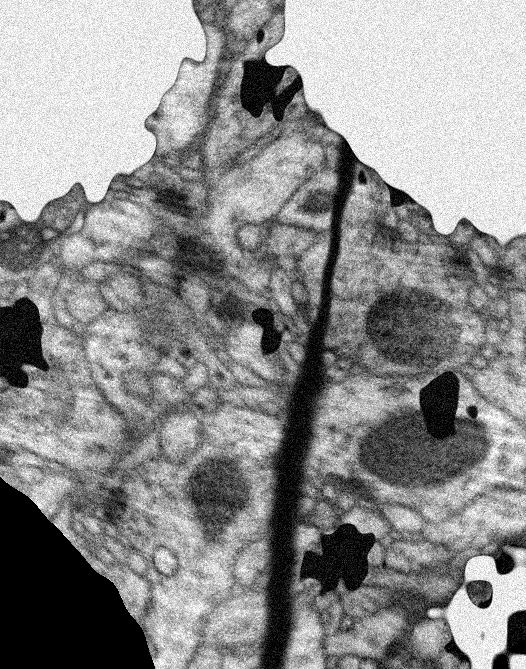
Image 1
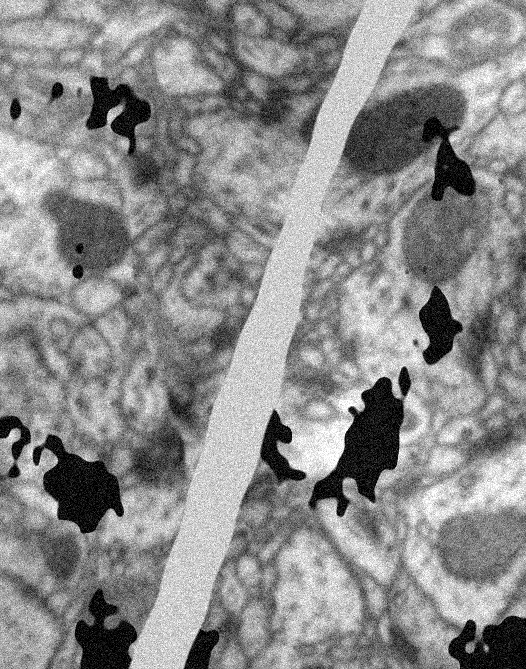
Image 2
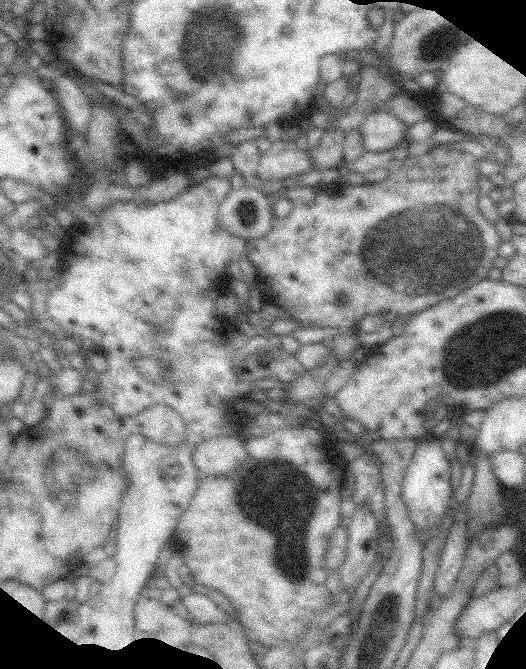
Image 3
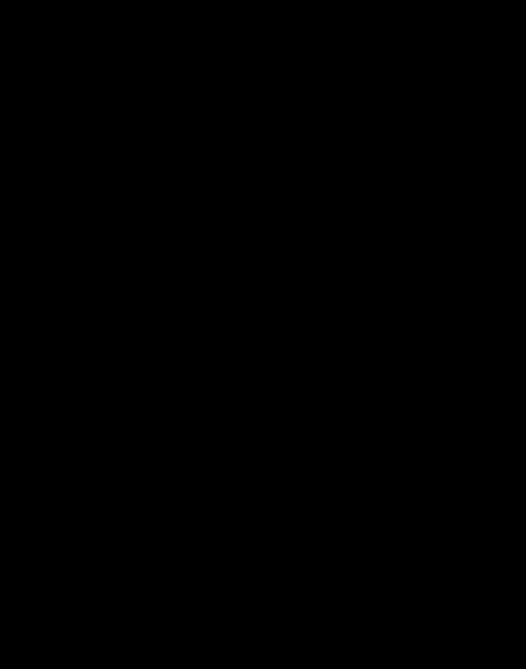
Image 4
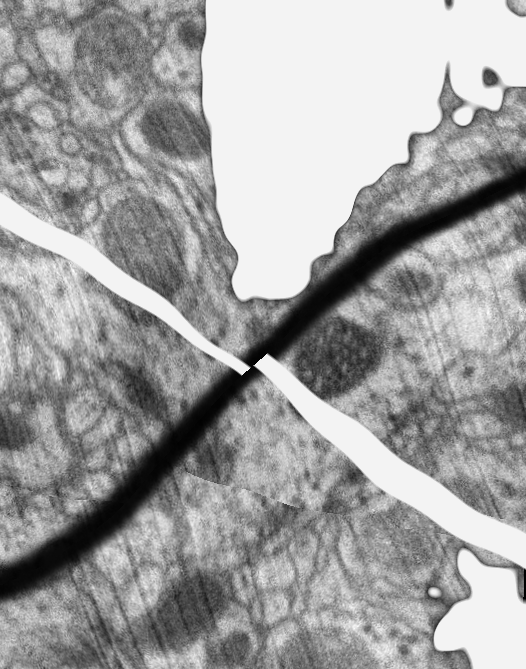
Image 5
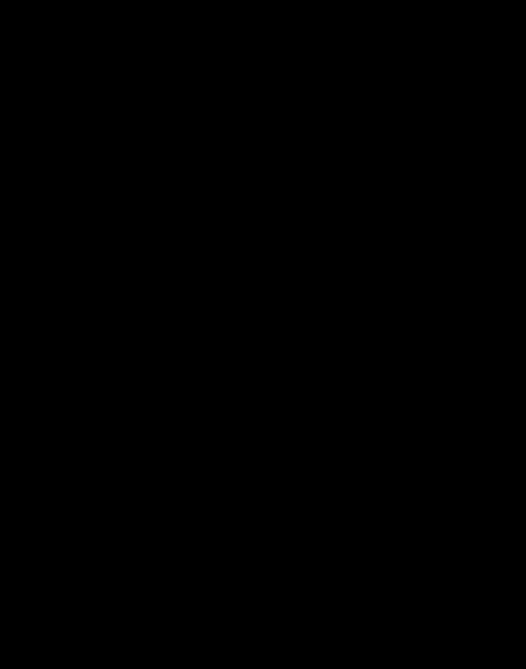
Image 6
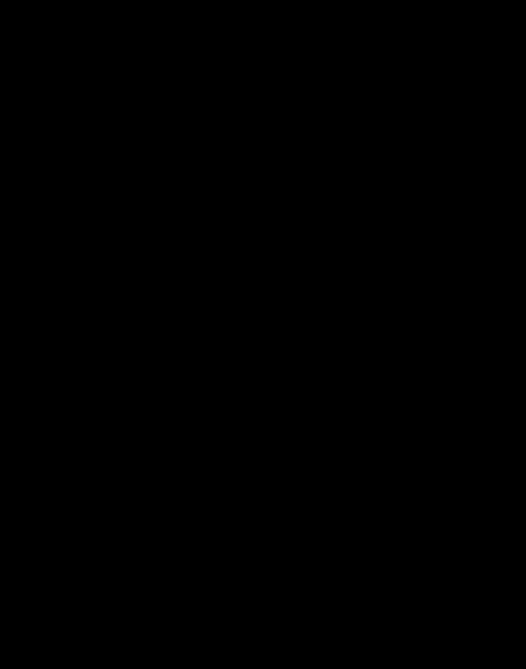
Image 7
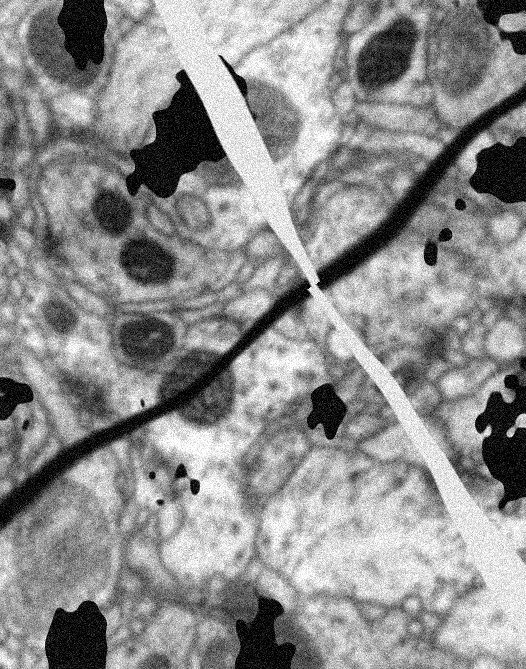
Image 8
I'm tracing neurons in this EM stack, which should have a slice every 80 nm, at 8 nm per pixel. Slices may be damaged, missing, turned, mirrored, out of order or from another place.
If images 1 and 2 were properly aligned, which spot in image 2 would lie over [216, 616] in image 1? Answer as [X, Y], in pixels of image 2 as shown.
[35, 140]

